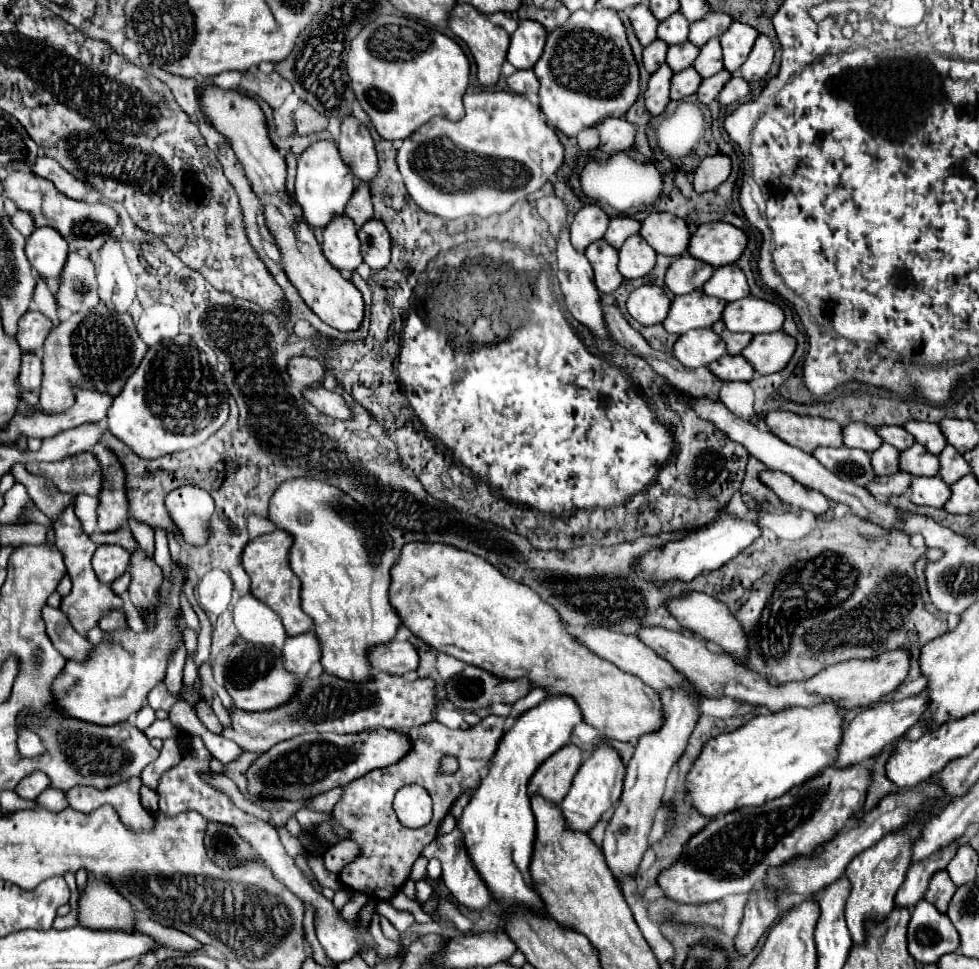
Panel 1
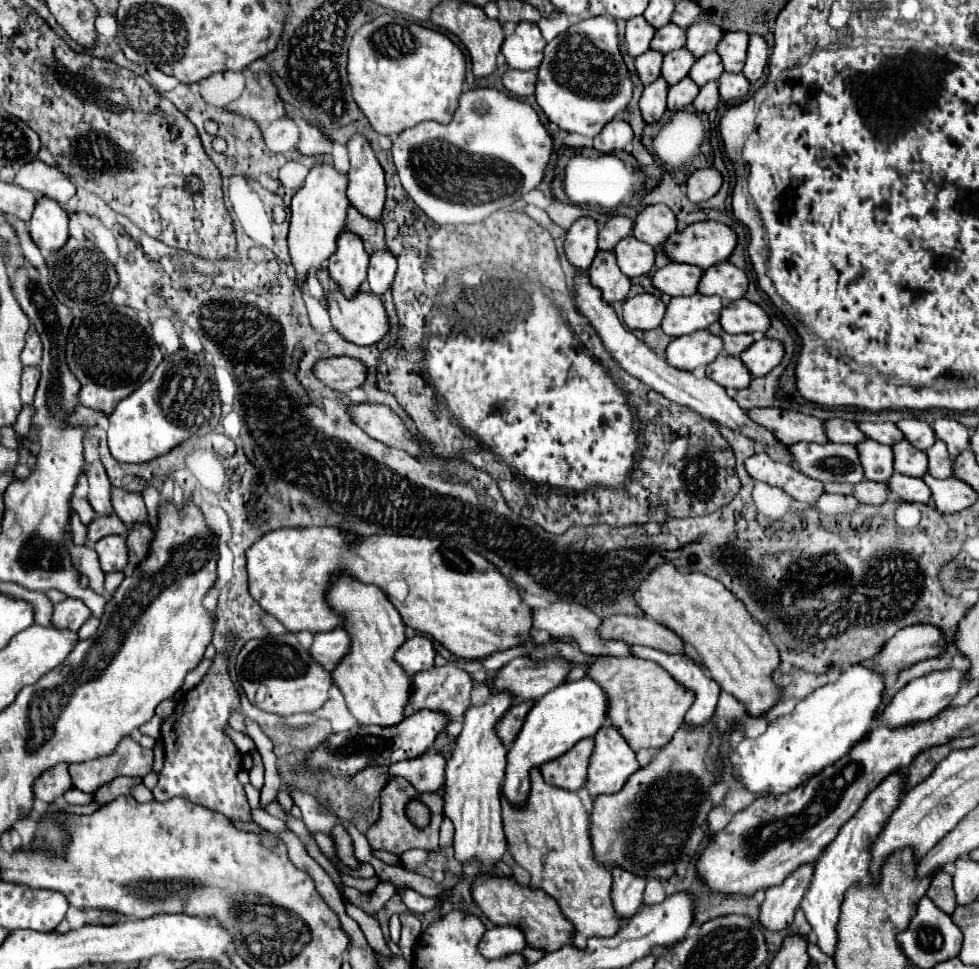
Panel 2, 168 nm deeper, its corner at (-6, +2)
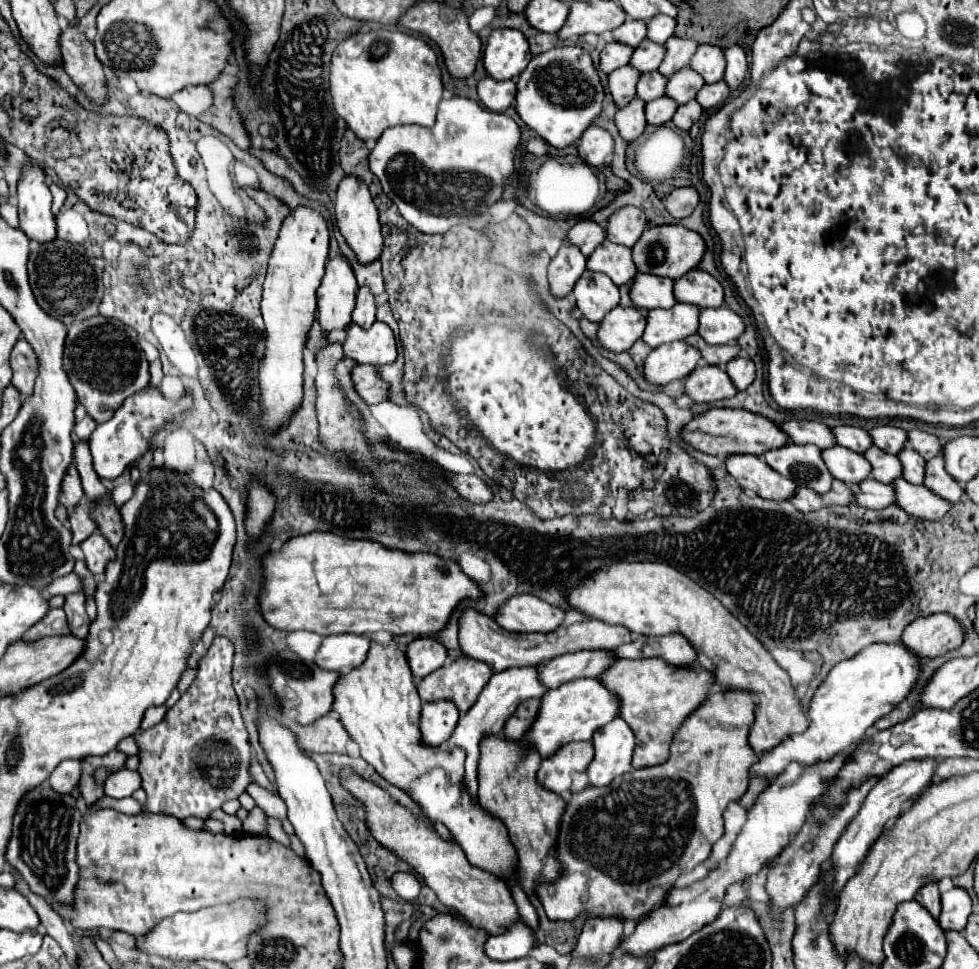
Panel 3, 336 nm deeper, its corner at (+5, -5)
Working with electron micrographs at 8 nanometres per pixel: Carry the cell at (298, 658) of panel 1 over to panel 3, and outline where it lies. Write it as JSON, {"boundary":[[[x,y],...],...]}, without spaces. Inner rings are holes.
{"boundary":[[[330,635],[324,637],[318,653],[316,665],[322,669],[338,671],[342,675],[350,673],[362,661],[366,661],[366,653],[370,649],[372,639],[366,635]]]}

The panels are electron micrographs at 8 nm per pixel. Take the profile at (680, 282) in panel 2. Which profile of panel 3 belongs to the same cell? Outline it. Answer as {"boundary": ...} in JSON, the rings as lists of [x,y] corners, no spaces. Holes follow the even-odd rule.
{"boundary":[[[638,273],[634,277],[634,283],[630,287],[630,299],[636,309],[670,309],[676,299],[674,299],[674,281],[668,277],[658,277],[658,275],[644,275]]]}

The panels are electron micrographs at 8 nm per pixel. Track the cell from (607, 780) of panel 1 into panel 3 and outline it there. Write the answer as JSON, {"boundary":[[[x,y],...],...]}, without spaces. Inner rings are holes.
{"boundary":[[[616,717],[594,733],[596,755],[588,767],[590,785],[610,785],[614,777],[632,769],[632,751],[636,745],[630,725]]]}

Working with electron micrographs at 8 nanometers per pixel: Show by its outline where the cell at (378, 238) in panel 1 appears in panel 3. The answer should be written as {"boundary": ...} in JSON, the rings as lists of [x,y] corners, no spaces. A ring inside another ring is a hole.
{"boundary":[[[360,287],[356,293],[356,309],[352,311],[352,323],[370,329],[376,321],[376,301],[368,287]]]}

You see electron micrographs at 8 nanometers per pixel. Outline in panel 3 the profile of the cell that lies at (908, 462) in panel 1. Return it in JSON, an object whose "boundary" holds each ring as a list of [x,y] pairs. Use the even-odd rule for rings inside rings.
{"boundary":[[[870,447],[864,457],[872,465],[872,477],[880,483],[892,483],[896,477],[902,475],[902,465],[896,455],[888,455],[882,449]]]}

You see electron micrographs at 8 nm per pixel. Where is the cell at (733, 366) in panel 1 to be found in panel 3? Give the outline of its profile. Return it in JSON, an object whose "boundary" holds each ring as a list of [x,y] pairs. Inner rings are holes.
{"boundary":[[[702,365],[688,375],[684,383],[684,393],[692,399],[692,403],[712,403],[712,401],[734,397],[736,387],[732,385],[724,369]]]}

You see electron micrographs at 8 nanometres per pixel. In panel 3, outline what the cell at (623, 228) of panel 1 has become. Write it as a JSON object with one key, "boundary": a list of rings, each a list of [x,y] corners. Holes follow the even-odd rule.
{"boundary":[[[584,219],[584,221],[578,221],[566,235],[566,243],[572,243],[576,247],[580,247],[580,251],[590,257],[590,253],[606,239],[606,233],[604,229],[590,221],[590,219]]]}

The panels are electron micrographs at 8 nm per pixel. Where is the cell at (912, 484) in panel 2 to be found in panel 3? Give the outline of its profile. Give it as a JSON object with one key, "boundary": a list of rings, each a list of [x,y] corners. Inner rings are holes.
{"boundary":[[[868,477],[854,487],[854,503],[868,509],[884,509],[894,503],[894,489],[892,485],[884,485]]]}

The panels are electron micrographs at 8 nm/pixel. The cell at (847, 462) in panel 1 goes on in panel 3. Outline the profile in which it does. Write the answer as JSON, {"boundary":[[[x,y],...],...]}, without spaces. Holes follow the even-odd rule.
{"boundary":[[[788,443],[780,449],[766,451],[762,457],[774,471],[790,477],[796,485],[806,485],[818,493],[830,491],[830,483],[834,477],[826,469],[816,445]]]}

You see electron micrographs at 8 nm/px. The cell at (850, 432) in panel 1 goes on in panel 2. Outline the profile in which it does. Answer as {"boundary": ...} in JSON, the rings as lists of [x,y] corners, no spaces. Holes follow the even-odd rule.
{"boundary":[[[831,418],[825,422],[825,430],[827,430],[827,438],[829,442],[847,442],[847,444],[861,444],[865,442],[865,432],[859,430],[859,426],[855,422],[843,420],[843,418]]]}

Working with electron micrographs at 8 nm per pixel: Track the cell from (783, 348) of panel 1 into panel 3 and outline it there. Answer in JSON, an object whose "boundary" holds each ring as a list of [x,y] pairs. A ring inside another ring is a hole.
{"boundary":[[[736,357],[734,361],[728,363],[726,373],[728,373],[728,377],[732,379],[734,387],[736,387],[738,391],[744,391],[744,389],[754,381],[756,367],[754,367],[752,359],[748,359],[748,357]]]}

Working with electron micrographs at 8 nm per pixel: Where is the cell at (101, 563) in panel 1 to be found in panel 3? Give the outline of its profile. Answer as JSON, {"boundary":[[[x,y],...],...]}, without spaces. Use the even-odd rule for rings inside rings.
{"boundary":[[[92,533],[86,541],[82,541],[80,549],[84,551],[84,561],[86,567],[92,575],[100,577],[108,565],[108,561],[112,561],[116,557],[112,545],[106,541],[106,537],[102,537],[102,533]]]}

